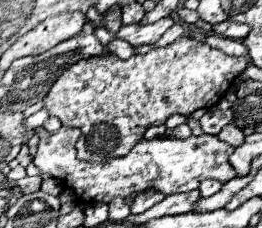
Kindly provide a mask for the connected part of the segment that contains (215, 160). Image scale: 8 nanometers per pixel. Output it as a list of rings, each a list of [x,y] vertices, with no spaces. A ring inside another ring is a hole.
[[[44,128],[38,132],[40,144],[36,152],[36,166],[40,170],[38,176],[26,176],[18,180],[18,188],[22,194],[32,194],[40,190],[42,176],[52,176],[70,186],[80,202],[110,202],[116,196],[134,196],[146,188],[156,188],[164,194],[176,192],[190,192],[200,186],[204,180],[220,180],[228,182],[236,176],[234,168],[228,162],[228,156],[234,152],[232,146],[218,140],[216,136],[202,134],[190,136],[186,140],[176,138],[154,138],[154,140],[140,140],[128,156],[124,158],[106,158],[104,162],[92,164],[78,160],[76,156],[76,142],[80,138],[78,128],[60,128],[54,134],[48,134]]]

